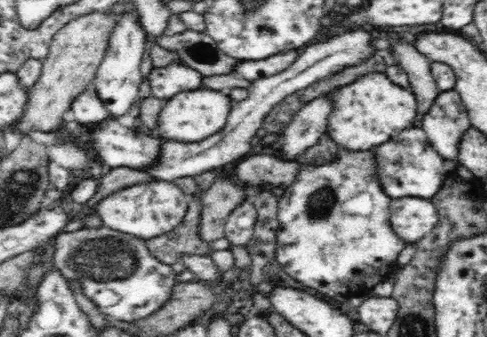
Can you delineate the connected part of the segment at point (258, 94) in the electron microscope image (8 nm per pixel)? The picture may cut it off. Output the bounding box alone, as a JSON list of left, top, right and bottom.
[147,28,378,182]

